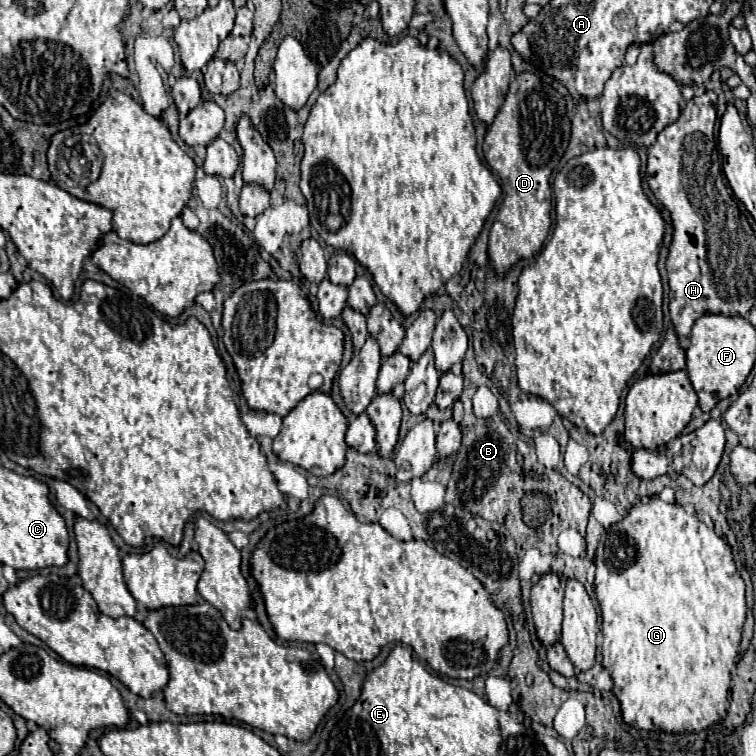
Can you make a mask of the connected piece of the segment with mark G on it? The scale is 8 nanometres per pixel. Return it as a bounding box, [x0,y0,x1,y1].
[594,497,746,733]

